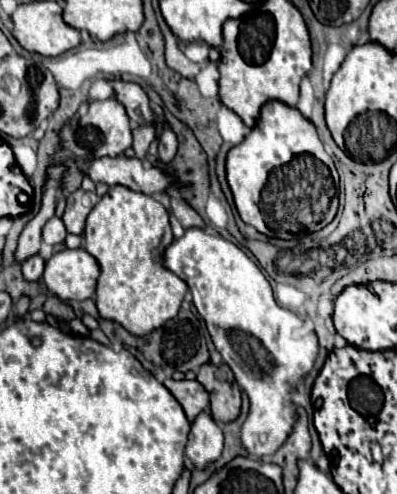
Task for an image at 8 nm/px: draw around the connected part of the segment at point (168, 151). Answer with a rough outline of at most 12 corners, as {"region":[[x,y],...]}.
{"region":[[165,129],[159,141],[159,157],[171,163],[177,153],[177,137]]}

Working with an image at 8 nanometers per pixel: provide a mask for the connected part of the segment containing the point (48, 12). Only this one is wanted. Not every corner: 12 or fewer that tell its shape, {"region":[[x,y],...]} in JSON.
{"region":[[53,1],[19,5],[13,35],[43,57],[77,47]]}

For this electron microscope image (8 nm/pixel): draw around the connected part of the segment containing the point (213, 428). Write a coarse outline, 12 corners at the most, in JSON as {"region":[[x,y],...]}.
{"region":[[201,413],[189,433],[187,459],[199,471],[223,451],[223,433]]}

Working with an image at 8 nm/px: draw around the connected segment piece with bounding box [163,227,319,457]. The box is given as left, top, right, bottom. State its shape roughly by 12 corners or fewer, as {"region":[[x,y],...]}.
{"region":[[185,229],[163,265],[189,285],[249,395],[241,445],[271,457],[315,335],[231,241]]}

